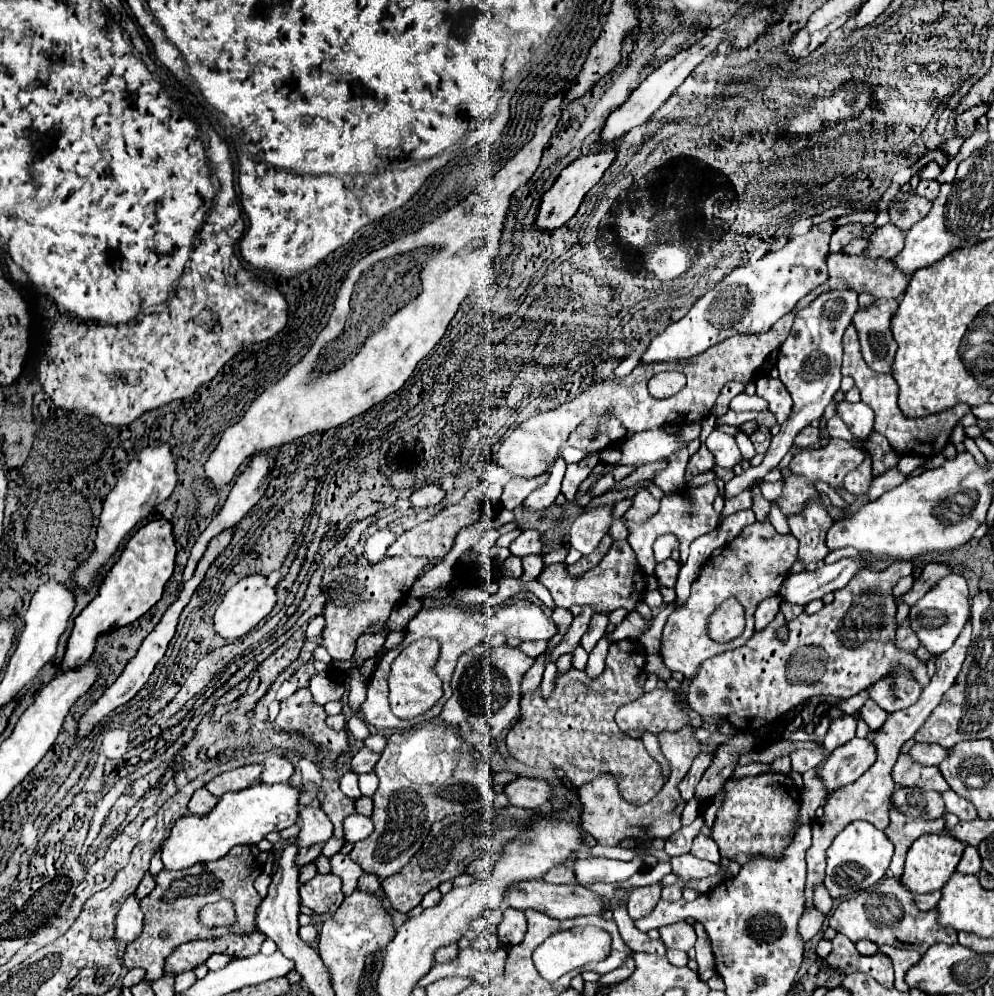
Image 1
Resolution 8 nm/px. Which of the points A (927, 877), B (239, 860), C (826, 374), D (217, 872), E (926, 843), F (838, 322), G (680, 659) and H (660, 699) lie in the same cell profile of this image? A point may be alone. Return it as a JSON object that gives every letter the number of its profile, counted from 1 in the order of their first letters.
{"A":1,"B":2,"C":3,"D":2,"E":1,"F":3,"G":4,"H":5}

